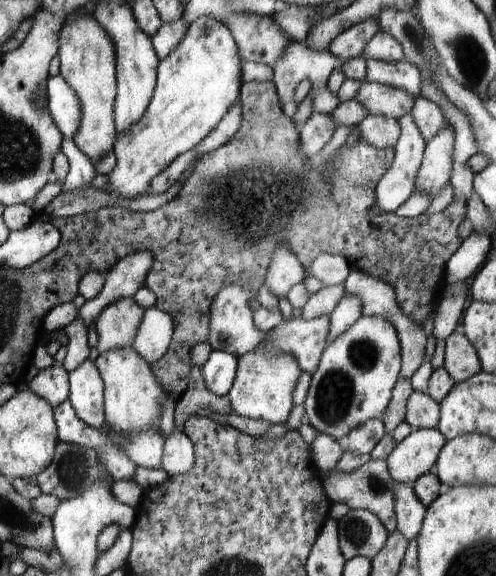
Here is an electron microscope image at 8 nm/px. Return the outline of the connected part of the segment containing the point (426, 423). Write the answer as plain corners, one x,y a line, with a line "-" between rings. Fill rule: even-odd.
413,391
407,400
405,421
413,429
436,429
439,420
439,404
428,393

